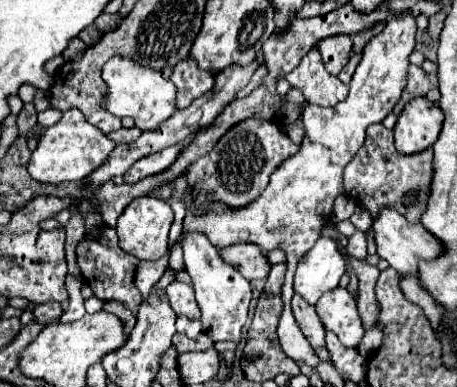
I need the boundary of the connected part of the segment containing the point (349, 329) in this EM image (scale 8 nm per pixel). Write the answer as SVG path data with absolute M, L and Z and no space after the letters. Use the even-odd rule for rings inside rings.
M335 288L333 292L327 292L317 302L317 314L323 322L323 326L339 336L339 340L345 346L359 346L365 330L359 318L357 302L345 288Z

